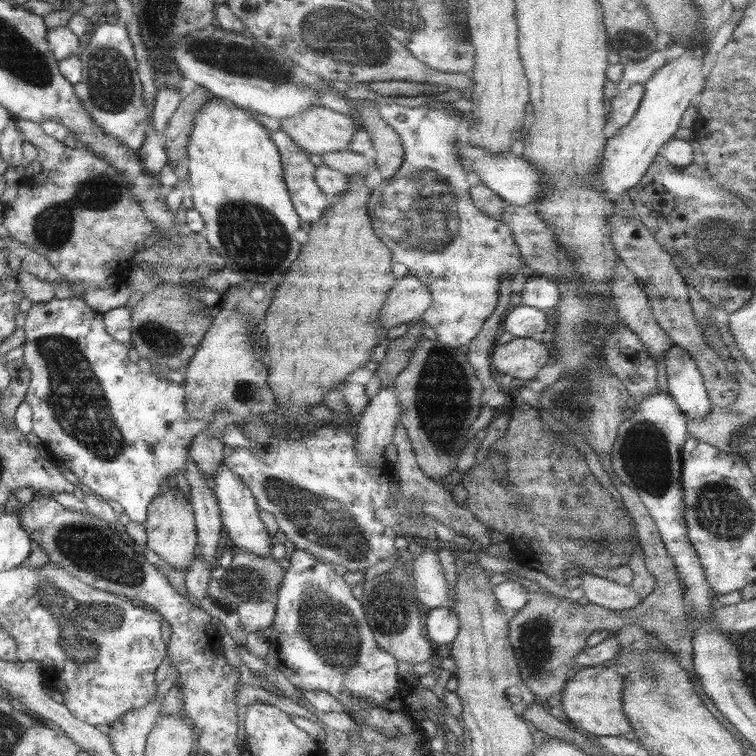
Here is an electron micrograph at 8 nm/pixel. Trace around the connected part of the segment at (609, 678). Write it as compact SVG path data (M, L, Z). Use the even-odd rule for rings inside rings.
M579 668L572 679L568 680L561 691L561 709L568 724L572 724L579 732L600 736L623 736L632 731L630 720L624 713L623 693L625 678L610 668Z

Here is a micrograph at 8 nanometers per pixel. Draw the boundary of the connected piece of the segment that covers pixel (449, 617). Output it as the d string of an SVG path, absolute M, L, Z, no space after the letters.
M448 606L436 607L425 612L426 636L435 646L450 644L460 630L456 613Z

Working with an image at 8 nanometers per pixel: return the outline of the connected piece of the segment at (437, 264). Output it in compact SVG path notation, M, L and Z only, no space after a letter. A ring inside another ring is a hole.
M430 102L414 108L396 103L372 103L372 106L378 108L378 116L382 116L382 120L396 130L404 154L402 165L395 176L388 180L383 179L378 187L371 190L367 214L372 219L372 229L382 242L388 242L388 248L392 250L392 260L404 264L408 274L424 281L430 289L432 304L428 311L422 314L421 320L428 326L433 338L450 348L469 345L497 308L500 299L498 287L502 279L508 277L510 289L520 295L529 275L521 262L512 230L501 221L483 214L471 200L471 187L467 182L470 164L458 154L460 150L456 148L456 140L460 139L456 130L462 122L462 111L445 102Z

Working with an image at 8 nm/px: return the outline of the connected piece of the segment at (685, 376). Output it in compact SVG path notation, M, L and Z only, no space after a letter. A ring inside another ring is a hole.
M672 345L664 351L668 393L686 418L702 420L710 412L711 402L695 360L686 349Z

